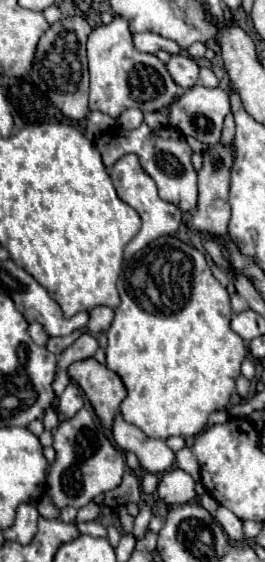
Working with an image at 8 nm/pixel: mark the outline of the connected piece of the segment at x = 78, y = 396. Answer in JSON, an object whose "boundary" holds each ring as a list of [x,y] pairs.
{"boundary":[[[70,382],[58,398],[58,410],[64,418],[72,418],[82,406],[84,406],[84,392],[80,390],[78,384]]]}

